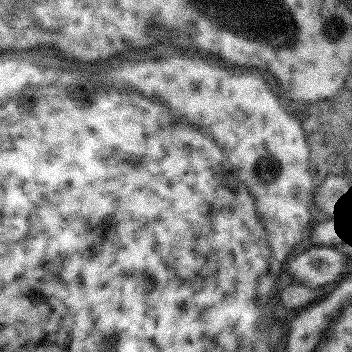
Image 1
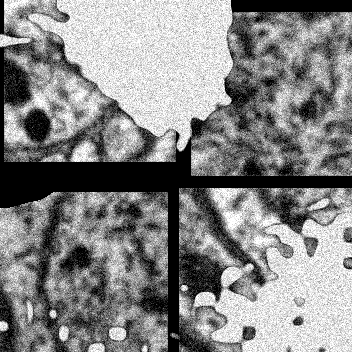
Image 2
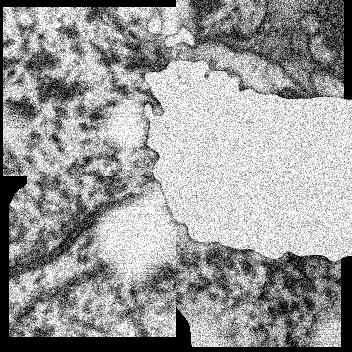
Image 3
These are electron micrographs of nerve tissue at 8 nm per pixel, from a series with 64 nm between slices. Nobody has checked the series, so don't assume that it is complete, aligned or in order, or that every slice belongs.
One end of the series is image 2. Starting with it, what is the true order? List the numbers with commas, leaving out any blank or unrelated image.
2, 3, 1

